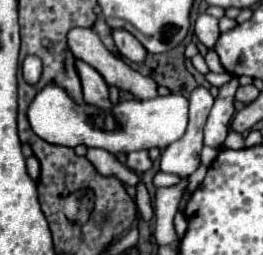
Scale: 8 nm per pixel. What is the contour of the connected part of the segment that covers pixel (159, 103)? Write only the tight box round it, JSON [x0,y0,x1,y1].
[27,86,187,154]

